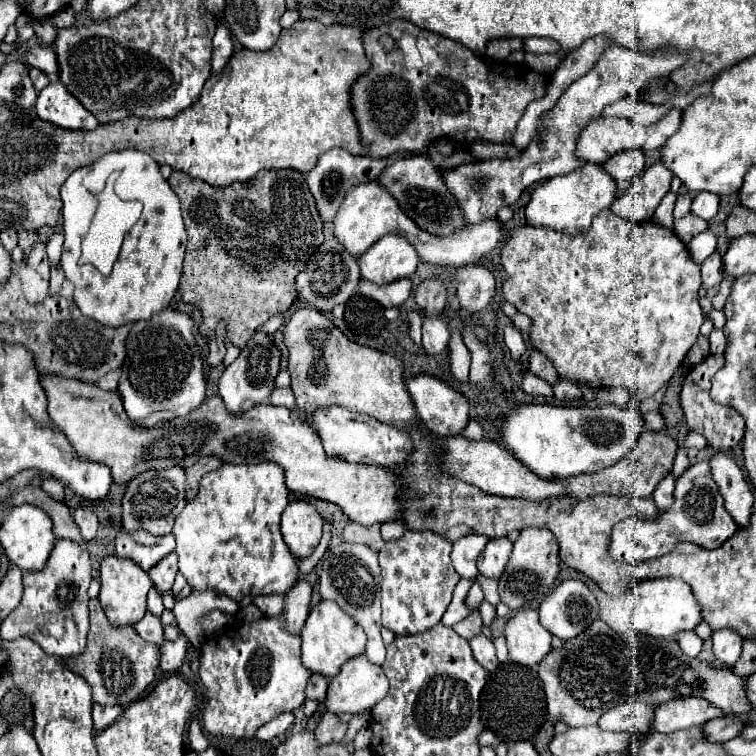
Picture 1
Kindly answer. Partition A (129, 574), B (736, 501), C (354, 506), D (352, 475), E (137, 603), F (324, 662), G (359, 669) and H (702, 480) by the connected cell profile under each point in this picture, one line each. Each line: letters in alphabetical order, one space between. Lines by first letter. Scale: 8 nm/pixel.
A E
B
C D
F
G
H

